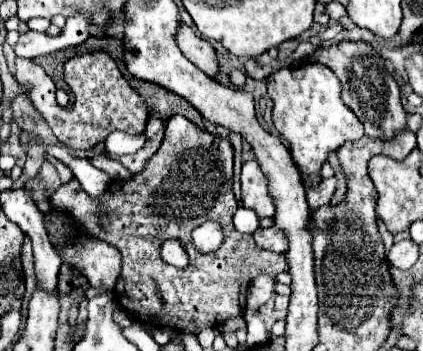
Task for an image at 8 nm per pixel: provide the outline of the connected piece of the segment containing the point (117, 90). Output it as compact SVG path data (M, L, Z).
M106 52L82 54L72 58L72 94L74 102L68 108L58 106L54 96L54 82L44 76L44 69L28 58L16 58L16 80L21 85L30 86L26 92L34 108L46 118L56 138L70 148L92 148L104 140L112 130L142 132L148 122L148 110L142 98L132 92L130 84L120 74L116 62Z

